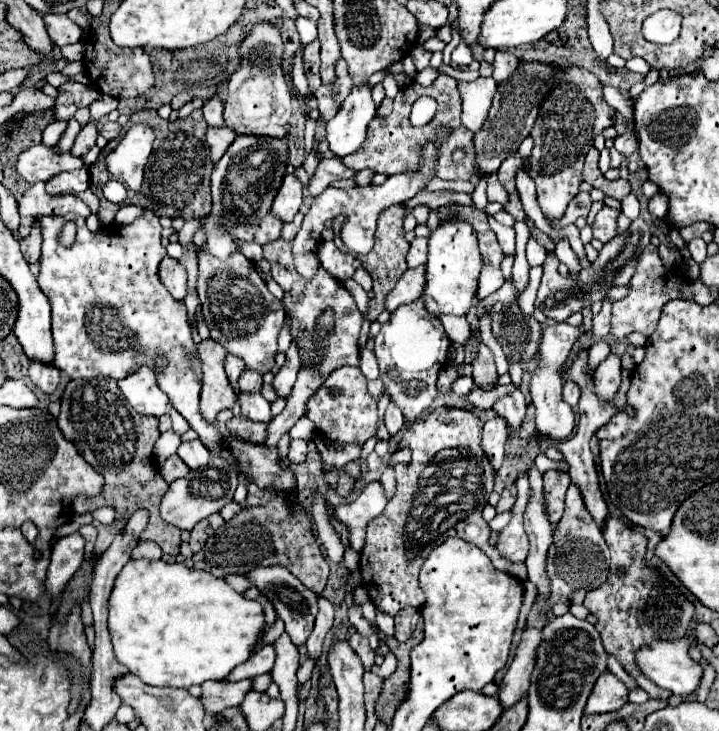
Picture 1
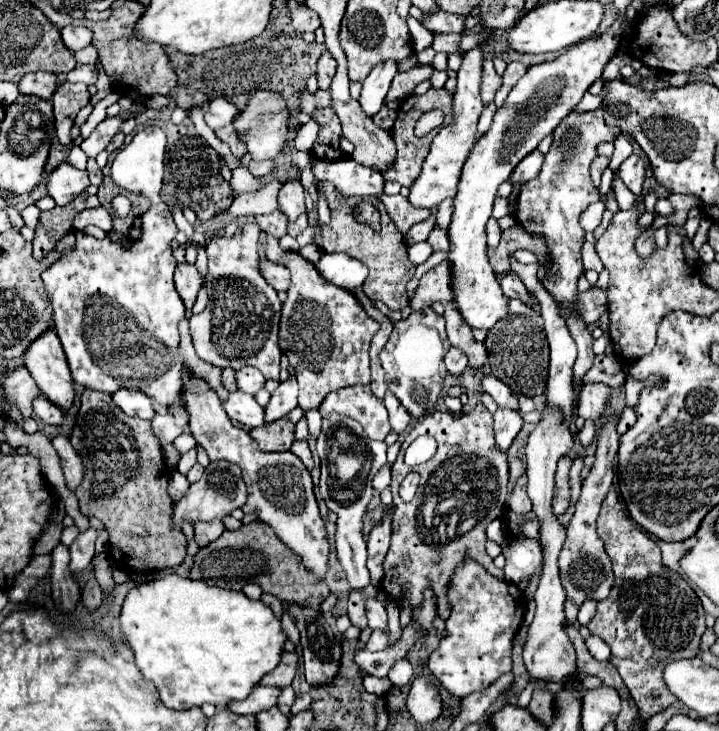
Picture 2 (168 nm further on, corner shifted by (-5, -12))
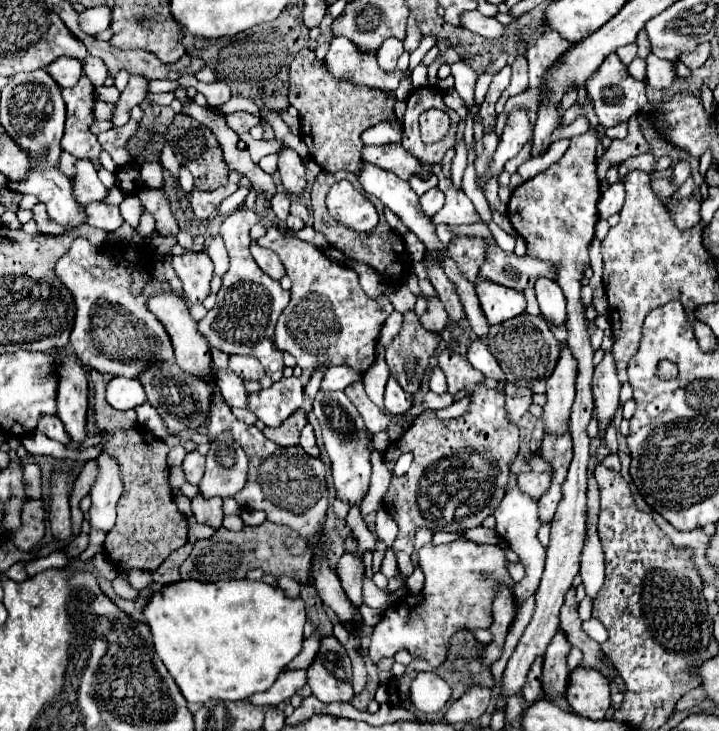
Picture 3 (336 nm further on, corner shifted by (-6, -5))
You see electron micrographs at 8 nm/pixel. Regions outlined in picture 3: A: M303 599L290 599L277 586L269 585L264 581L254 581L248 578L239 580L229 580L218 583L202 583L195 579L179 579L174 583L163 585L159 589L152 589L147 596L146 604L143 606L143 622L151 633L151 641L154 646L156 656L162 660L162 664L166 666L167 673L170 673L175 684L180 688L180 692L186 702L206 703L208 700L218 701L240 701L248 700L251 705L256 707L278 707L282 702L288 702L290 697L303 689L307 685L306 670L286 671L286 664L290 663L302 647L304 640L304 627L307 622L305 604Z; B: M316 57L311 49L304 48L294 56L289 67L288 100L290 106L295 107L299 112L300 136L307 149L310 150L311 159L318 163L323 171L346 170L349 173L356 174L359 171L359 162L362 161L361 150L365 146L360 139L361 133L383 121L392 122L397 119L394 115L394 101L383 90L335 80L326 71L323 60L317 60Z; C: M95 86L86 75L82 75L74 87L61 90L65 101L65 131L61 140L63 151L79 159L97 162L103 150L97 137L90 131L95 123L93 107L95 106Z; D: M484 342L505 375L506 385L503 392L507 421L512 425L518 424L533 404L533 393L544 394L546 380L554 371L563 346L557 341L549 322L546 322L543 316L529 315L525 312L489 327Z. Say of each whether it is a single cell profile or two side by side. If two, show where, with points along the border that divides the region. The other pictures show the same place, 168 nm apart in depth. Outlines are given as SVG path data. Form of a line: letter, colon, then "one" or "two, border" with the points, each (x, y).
A: two, border (285, 670), (267, 688), (254, 692), (247, 699)
B: one
C: one
D: two, border (506, 382), (528, 386), (533, 392)

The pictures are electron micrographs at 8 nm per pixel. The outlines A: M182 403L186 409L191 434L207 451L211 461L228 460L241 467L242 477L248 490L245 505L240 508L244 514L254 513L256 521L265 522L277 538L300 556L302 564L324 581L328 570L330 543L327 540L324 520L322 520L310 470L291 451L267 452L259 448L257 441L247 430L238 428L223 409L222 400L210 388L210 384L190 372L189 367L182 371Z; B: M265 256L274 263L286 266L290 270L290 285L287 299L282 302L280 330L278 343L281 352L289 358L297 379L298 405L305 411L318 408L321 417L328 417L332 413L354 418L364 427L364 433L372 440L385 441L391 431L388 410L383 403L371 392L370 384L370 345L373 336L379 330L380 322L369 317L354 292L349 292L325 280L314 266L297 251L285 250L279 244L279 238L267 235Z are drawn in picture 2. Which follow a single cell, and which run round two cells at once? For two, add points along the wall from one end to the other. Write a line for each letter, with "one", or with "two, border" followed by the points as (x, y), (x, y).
A: one
B: two, border (367, 385), (357, 383), (331, 391), (320, 402), (318, 407)

